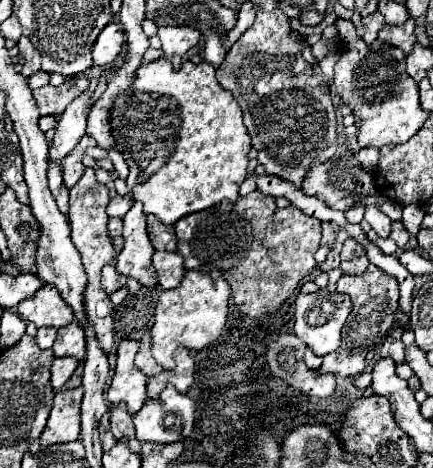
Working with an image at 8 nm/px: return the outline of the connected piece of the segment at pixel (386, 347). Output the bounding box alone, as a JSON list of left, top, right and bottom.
[379,326,405,364]

